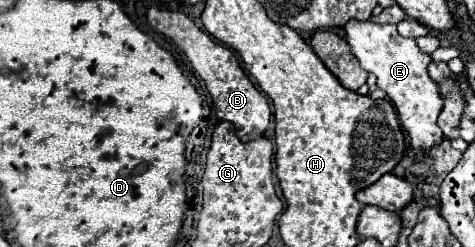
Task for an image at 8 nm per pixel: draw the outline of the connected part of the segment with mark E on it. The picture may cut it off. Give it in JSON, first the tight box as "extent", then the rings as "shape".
{"extent":[345,20,443,148],"shape":[[[349,20],[345,24],[347,42],[351,52],[357,56],[363,70],[377,76],[377,86],[387,92],[387,98],[395,104],[401,126],[407,130],[413,148],[431,148],[441,142],[443,132],[439,130],[437,116],[443,110],[443,96],[439,86],[429,78],[431,56],[421,52],[415,38],[403,38],[395,24],[375,24],[371,20]]]}

